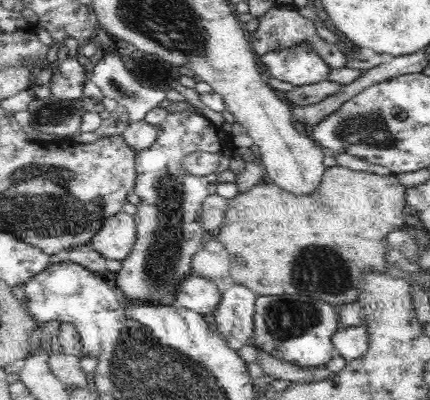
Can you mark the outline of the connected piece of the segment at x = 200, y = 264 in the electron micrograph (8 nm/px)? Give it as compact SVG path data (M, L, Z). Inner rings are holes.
M218 240L204 243L202 249L192 258L191 268L196 274L212 280L214 277L226 277L231 266L230 254Z

